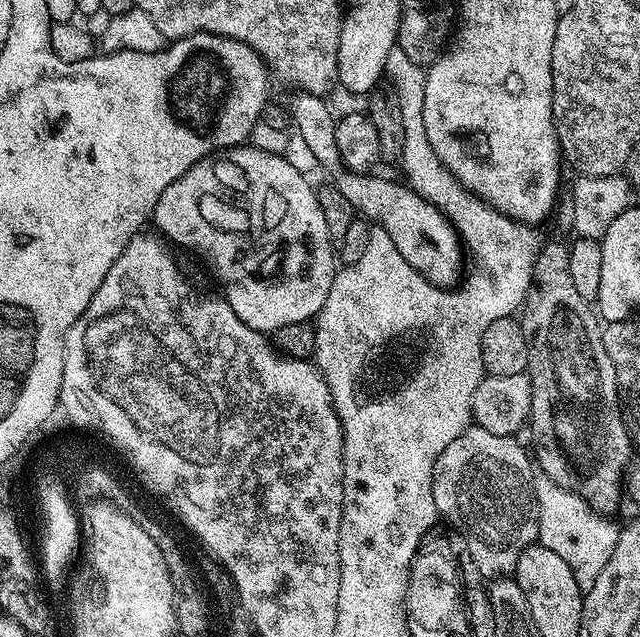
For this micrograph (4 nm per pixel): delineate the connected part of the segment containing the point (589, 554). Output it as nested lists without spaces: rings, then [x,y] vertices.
[[[535,482],[535,497],[539,542],[567,561],[571,573],[575,573],[575,581],[579,581],[582,593],[589,591],[591,585],[595,585],[595,577],[603,573],[603,565],[607,565],[611,553],[615,553],[615,543],[619,541],[620,535],[618,524],[613,524],[608,514],[596,511],[586,499],[574,491],[563,489],[558,483]]]

